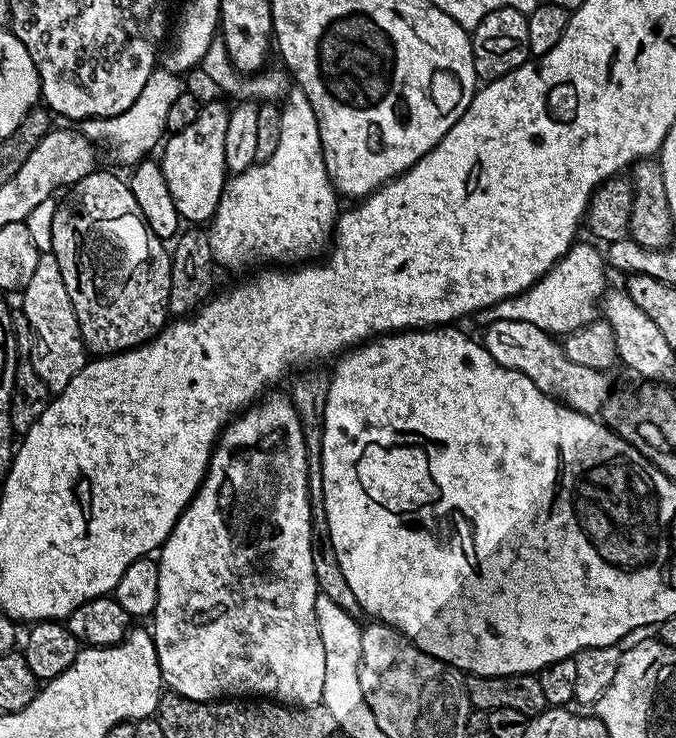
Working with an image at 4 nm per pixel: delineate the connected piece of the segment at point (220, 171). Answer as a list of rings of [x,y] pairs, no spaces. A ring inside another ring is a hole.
[[[208,102],[201,107],[198,118],[186,130],[173,132],[163,141],[164,153],[158,156],[164,187],[170,190],[181,221],[200,226],[211,221],[224,193],[226,169],[224,151],[229,109],[220,102]]]

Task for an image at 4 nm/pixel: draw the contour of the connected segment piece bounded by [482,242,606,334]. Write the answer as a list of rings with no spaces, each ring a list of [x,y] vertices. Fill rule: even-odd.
[[[573,243],[571,250],[549,270],[541,280],[536,280],[524,292],[498,302],[493,308],[484,309],[485,321],[513,320],[514,322],[530,322],[530,326],[538,326],[544,332],[567,334],[585,327],[598,316],[598,305],[606,291],[604,285],[604,268],[606,260],[595,243]]]

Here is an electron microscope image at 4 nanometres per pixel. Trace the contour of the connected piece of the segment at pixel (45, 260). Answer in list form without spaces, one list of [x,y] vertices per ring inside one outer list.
[[[40,255],[34,275],[22,289],[22,296],[22,310],[32,327],[32,335],[36,337],[36,346],[32,349],[34,374],[38,374],[42,382],[46,382],[49,393],[55,394],[66,390],[70,378],[74,378],[74,374],[78,374],[78,370],[85,366],[86,349],[80,336],[78,318],[74,314],[70,294],[66,294],[66,282],[62,282],[62,270],[58,270],[55,256]]]

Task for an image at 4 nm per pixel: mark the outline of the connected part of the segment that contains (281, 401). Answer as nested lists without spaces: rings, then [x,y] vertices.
[[[265,395],[259,402],[243,409],[242,414],[228,421],[208,459],[208,472],[196,491],[192,503],[178,518],[174,530],[158,549],[158,602],[150,617],[150,633],[161,668],[161,678],[171,691],[191,700],[215,702],[225,698],[267,698],[298,708],[317,707],[324,699],[326,686],[326,650],[318,634],[316,598],[312,557],[312,503],[308,489],[308,451],[304,441],[304,422],[295,403],[287,395]]]

